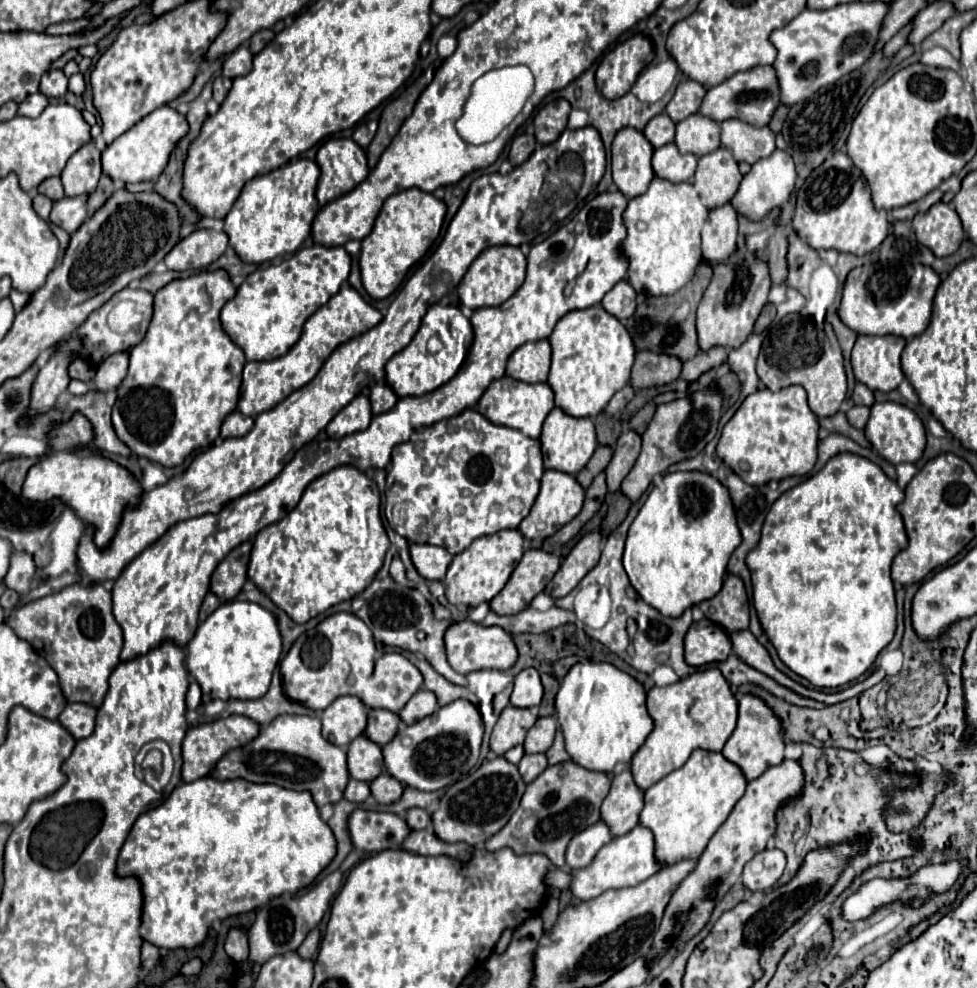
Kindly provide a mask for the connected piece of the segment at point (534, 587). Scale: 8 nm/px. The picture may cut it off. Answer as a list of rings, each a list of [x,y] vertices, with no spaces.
[[[530,549],[522,555],[512,571],[506,587],[490,601],[490,609],[498,615],[516,615],[548,585],[560,567],[560,559],[542,549]]]

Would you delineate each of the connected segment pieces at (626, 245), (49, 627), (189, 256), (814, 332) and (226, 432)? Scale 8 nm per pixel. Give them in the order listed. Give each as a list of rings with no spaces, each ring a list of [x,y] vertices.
[[[654,177],[644,195],[628,201],[622,215],[628,235],[620,245],[620,253],[628,261],[628,283],[636,293],[672,295],[692,279],[702,261],[700,231],[706,219],[708,209],[702,205],[692,183],[670,183]]]
[[[74,583],[58,593],[16,607],[6,623],[28,639],[36,653],[48,661],[60,679],[68,701],[100,707],[108,691],[108,675],[120,663],[122,629],[112,615],[112,593],[102,583]]]
[[[198,229],[182,239],[166,257],[164,263],[172,271],[204,269],[214,263],[228,247],[228,235],[224,231]]]
[[[790,313],[768,329],[756,373],[770,391],[778,391],[788,385],[802,385],[808,393],[808,405],[818,417],[834,415],[846,399],[846,373],[840,345],[834,335],[828,339],[826,333],[818,331],[814,319],[808,315]]]
[[[238,409],[234,413],[230,413],[222,425],[222,439],[228,439],[228,437],[244,437],[254,425],[254,419],[252,417],[246,417],[242,415]]]

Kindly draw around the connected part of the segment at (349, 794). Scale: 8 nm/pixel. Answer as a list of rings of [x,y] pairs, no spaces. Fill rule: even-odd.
[[[350,779],[346,789],[344,789],[344,797],[352,803],[362,803],[366,797],[370,795],[370,787],[368,783],[364,781],[356,781],[356,779]]]

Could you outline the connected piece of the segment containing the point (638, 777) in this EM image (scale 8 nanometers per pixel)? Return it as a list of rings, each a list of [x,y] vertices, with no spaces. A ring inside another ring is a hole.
[[[718,669],[698,671],[680,679],[678,683],[666,687],[652,687],[646,693],[648,713],[654,721],[652,733],[646,737],[644,745],[630,759],[630,771],[634,783],[646,791],[656,781],[682,767],[694,749],[722,751],[728,735],[736,727],[738,703],[730,693],[728,681],[720,675]]]

